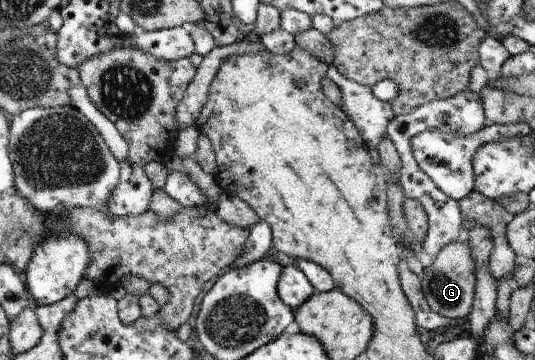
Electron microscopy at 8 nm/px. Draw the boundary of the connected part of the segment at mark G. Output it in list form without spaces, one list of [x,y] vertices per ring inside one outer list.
[[[462,239],[446,245],[430,267],[424,269],[421,289],[428,306],[438,316],[448,320],[464,321],[472,312],[475,299],[475,262],[469,251],[469,243]]]

